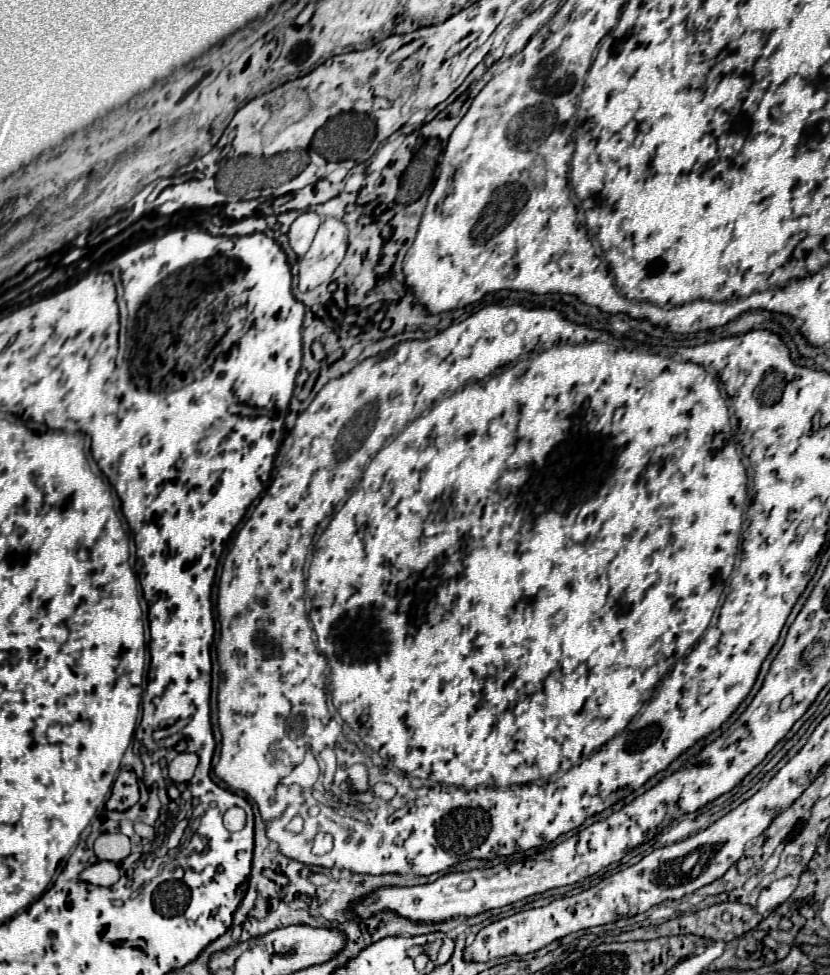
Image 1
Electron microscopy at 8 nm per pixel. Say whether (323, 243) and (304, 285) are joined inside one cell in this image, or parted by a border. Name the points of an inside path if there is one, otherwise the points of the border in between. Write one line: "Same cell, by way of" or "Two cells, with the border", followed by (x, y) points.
Same cell, by way of (316, 253)

